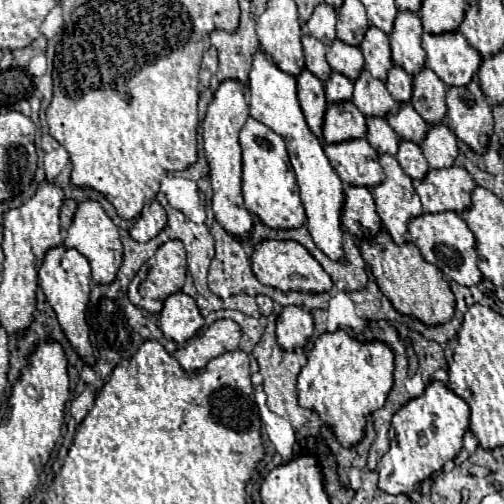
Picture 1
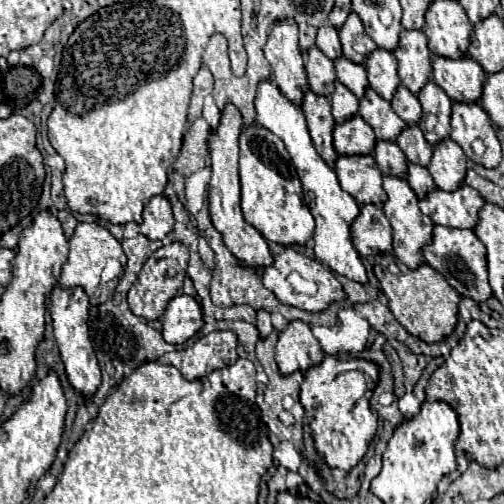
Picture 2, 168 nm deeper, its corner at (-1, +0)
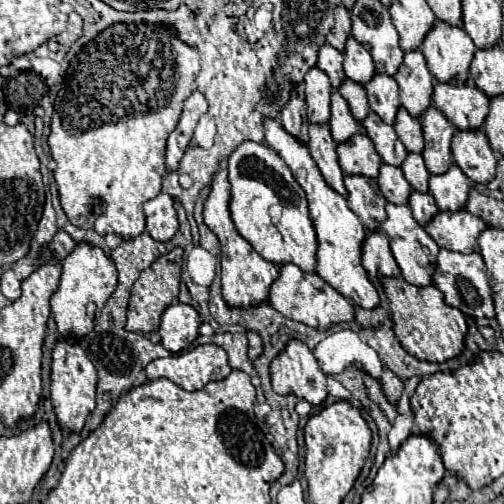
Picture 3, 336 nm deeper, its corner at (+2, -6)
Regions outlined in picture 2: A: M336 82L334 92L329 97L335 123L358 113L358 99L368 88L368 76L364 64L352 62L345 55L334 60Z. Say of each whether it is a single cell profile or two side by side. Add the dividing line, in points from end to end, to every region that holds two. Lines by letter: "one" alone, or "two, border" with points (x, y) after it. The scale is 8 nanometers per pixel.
A: two, border (336, 81), (340, 81), (357, 99)

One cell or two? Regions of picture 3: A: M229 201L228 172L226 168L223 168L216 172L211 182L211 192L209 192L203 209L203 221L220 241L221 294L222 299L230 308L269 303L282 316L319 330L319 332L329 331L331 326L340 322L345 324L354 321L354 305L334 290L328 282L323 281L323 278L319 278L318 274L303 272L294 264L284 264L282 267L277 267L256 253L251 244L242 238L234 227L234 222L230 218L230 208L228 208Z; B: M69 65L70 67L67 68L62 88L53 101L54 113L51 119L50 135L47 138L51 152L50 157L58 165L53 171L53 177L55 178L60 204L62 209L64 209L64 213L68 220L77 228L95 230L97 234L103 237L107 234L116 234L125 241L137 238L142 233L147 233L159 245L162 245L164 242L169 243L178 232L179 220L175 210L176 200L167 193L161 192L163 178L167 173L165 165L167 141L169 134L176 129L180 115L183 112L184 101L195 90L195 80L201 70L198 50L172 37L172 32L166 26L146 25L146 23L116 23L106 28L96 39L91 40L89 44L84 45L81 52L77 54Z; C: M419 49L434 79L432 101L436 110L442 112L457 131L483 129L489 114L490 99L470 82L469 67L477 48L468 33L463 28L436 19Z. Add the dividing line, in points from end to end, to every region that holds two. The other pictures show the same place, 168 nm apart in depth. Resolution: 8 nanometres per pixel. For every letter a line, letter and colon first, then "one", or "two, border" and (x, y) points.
A: two, border (279, 267), (277, 277), (269, 288), (268, 302)
B: two, border (160, 192), (142, 206), (145, 232)
C: two, border (434, 82), (454, 84), (469, 82)

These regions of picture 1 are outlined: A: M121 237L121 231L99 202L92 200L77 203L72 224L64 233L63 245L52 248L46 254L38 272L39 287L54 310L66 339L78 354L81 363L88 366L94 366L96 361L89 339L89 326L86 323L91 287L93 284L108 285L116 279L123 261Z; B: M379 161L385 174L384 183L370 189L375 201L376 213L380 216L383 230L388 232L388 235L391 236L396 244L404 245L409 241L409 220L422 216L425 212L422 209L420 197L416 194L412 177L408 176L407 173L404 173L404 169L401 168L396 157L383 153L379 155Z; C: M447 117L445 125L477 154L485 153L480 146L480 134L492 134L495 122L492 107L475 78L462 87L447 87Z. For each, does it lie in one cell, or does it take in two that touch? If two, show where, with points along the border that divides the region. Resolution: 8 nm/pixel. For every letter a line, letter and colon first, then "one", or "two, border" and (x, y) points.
A: two, border (62, 245), (75, 249), (87, 261), (90, 268), (90, 277), (94, 283)
B: one
C: one

